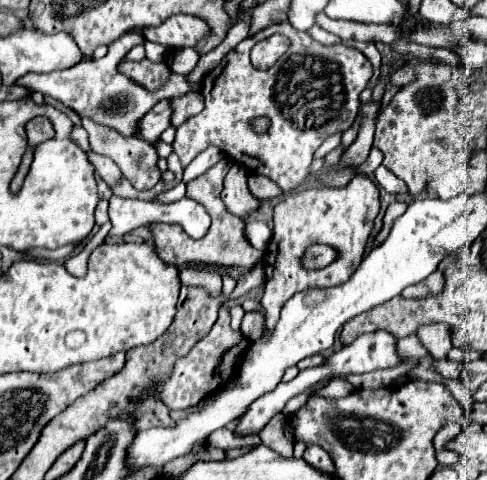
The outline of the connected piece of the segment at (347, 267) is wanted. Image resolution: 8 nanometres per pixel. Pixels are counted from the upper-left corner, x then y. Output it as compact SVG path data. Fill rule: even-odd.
M354 176L344 188L312 188L292 194L274 208L274 236L264 252L266 288L260 300L266 310L266 326L276 326L282 304L302 288L340 286L352 278L364 258L364 246L378 210L378 188L366 176ZM314 244L332 246L338 252L334 262L320 270L306 268L302 258Z

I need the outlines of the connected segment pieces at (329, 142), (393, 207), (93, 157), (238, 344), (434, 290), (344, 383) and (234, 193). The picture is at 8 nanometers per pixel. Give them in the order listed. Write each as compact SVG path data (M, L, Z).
M336 133L329 136L322 145L318 148L318 152L314 154L314 158L320 158L320 156L326 156L334 148L336 148L341 142L342 133Z
M392 202L392 204L388 206L386 216L384 216L384 226L382 226L380 234L378 234L378 236L376 236L376 240L374 240L374 246L378 246L378 242L380 242L384 236L388 236L388 230L392 228L394 220L396 220L404 210L406 210L406 202Z
M88 152L88 160L94 164L96 172L102 176L102 180L104 180L110 188L118 186L118 184L124 180L122 172L118 170L118 166L116 166L110 158L106 158L106 156L98 156L98 154L94 154L94 152Z
M220 308L218 320L212 326L210 334L204 336L192 350L188 356L180 358L172 370L172 376L168 382L160 382L156 386L156 390L160 392L160 398L168 404L168 408L172 410L182 410L182 408L190 408L194 404L198 404L200 400L208 398L212 392L216 392L218 388L222 388L232 376L234 376L234 360L238 354L246 352L246 342L242 338L240 332L230 330L230 314L226 308Z
M440 270L432 272L428 278L424 278L422 282L414 284L414 286L408 286L404 290L404 298L428 298L428 296L438 296L442 290L444 290L444 274Z
M330 380L324 388L316 390L312 396L324 396L324 398L342 398L342 396L348 396L350 392L354 390L354 386L348 382L348 380Z
M232 164L228 176L224 178L222 202L232 214L240 218L248 218L260 208L260 200L248 188L248 170L244 166Z

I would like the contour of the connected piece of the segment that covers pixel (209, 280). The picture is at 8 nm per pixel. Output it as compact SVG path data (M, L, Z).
M184 268L180 272L180 282L188 286L200 286L214 296L222 294L222 278L216 272L210 272L206 268Z

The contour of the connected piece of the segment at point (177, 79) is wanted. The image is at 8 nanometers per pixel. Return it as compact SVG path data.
M128 32L122 38L118 38L116 42L112 42L108 46L108 54L100 60L82 60L68 70L50 72L50 74L30 72L30 74L24 74L22 78L18 78L16 84L22 88L28 88L28 90L34 90L34 92L42 92L44 96L50 96L54 100L60 100L66 106L74 108L80 116L92 116L94 122L112 126L112 128L120 130L124 136L132 136L136 132L138 118L144 116L156 102L160 102L164 98L174 98L176 94L186 94L188 90L198 90L198 84L194 84L194 86L188 84L184 80L184 76L180 76L180 74L172 74L170 80L156 94L148 94L148 90L144 90L142 86L136 86L136 82L132 82L130 78L120 74L116 68L118 62L124 60L128 50L136 44L144 44L144 36L138 32Z

